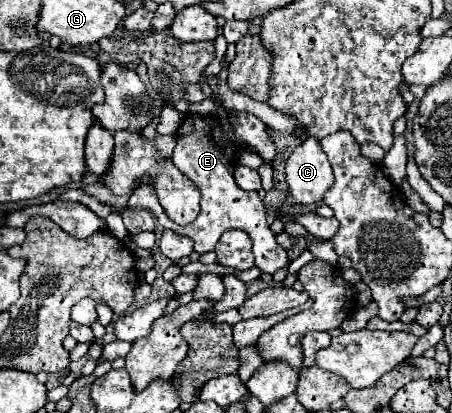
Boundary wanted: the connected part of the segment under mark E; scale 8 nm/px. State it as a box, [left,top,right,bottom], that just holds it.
[127,112,289,274]

